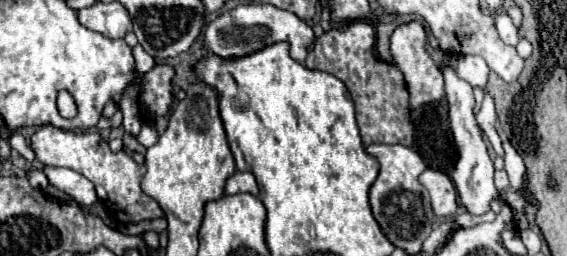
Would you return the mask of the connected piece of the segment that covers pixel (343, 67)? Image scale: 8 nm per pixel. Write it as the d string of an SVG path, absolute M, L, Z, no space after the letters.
M352 22L346 28L334 28L316 38L304 66L330 72L346 84L356 104L356 122L364 146L374 142L412 146L412 124L408 118L408 92L404 78L394 66L382 62L374 54L374 42L374 26L368 22Z

